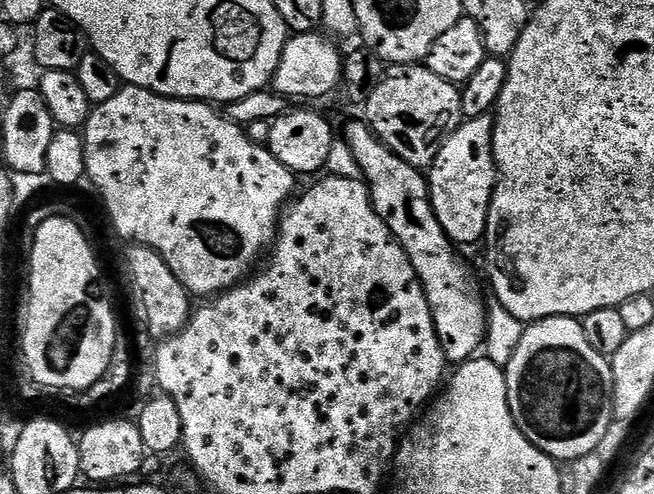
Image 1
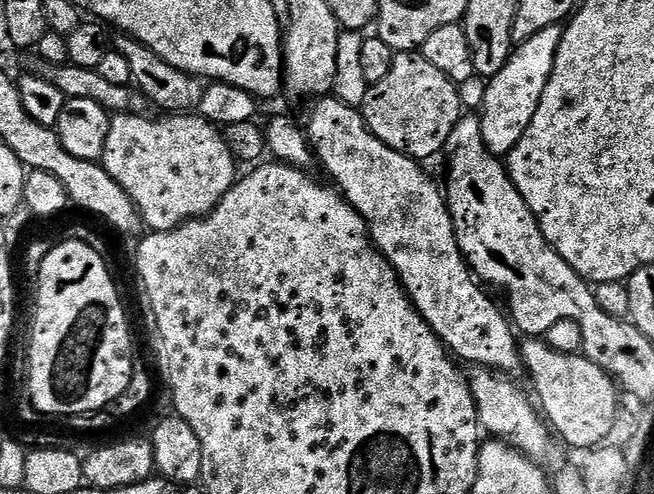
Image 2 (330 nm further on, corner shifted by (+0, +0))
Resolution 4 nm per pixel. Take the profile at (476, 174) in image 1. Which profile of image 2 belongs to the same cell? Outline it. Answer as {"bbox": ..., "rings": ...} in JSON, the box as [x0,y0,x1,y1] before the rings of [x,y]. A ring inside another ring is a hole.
{"bbox":[478,24,564,158],"rings":[[[564,24],[546,26],[546,30],[538,30],[530,38],[519,41],[513,47],[512,56],[494,74],[485,86],[485,98],[478,107],[482,138],[493,154],[501,158],[522,142],[522,134],[534,122],[534,114],[538,114],[538,102],[542,102],[542,94],[546,90],[546,82],[550,82],[550,74],[554,74],[554,58],[558,54],[558,46],[562,42]]]}

